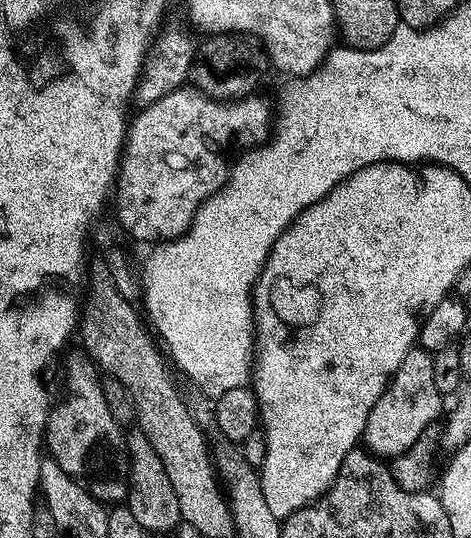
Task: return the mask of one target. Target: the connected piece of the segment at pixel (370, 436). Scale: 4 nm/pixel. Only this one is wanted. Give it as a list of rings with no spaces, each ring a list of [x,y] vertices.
[[[414,346],[402,358],[402,366],[393,374],[388,382],[388,389],[374,402],[374,410],[370,410],[370,418],[366,418],[366,426],[362,437],[368,450],[382,458],[391,458],[410,450],[414,442],[418,442],[418,434],[426,430],[426,426],[437,423],[441,419],[440,403],[442,397],[438,385],[434,382],[433,353],[425,348]]]

